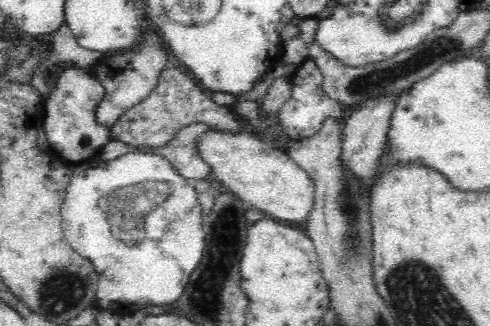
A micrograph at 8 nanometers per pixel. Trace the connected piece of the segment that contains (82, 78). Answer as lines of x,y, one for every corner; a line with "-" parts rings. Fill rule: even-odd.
71,68
65,70
56,81
54,87
51,87
50,96
44,103
42,121
44,122
47,141
50,145
48,149
53,149
72,165
80,161
85,161
85,159
98,158
99,153
97,151
100,151
111,140
110,128
106,125
101,125
96,120
96,109
103,97
103,86
99,85
99,82
95,78
91,78
91,74
89,74
87,69

